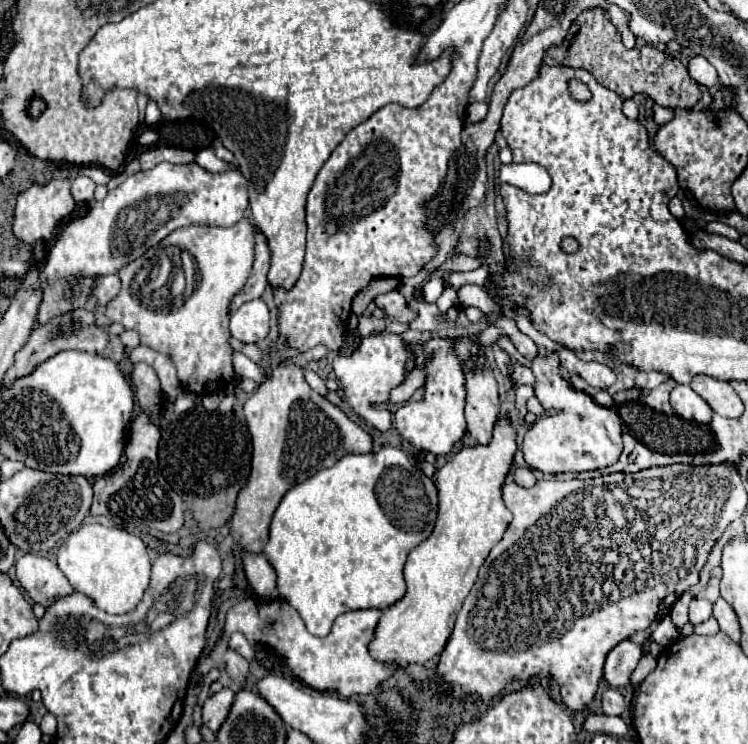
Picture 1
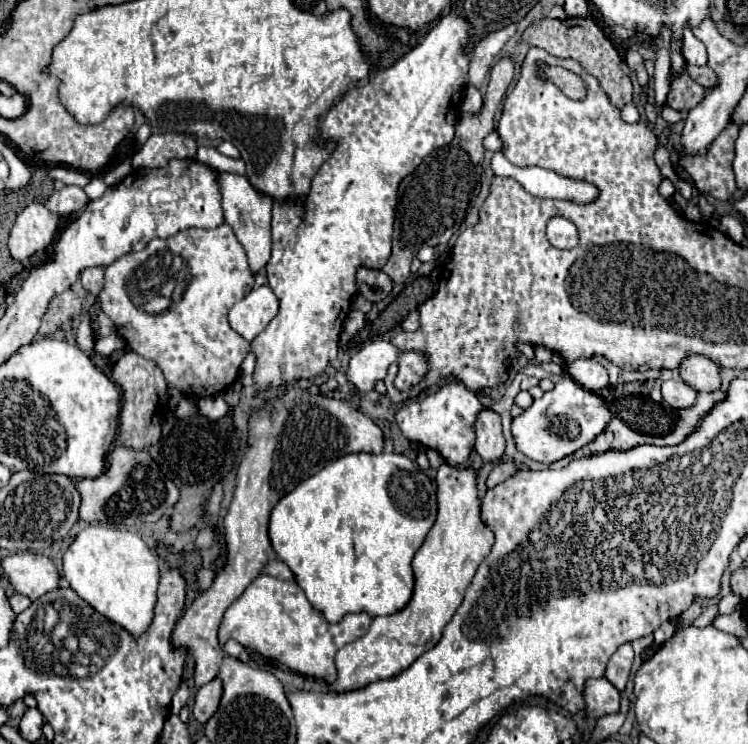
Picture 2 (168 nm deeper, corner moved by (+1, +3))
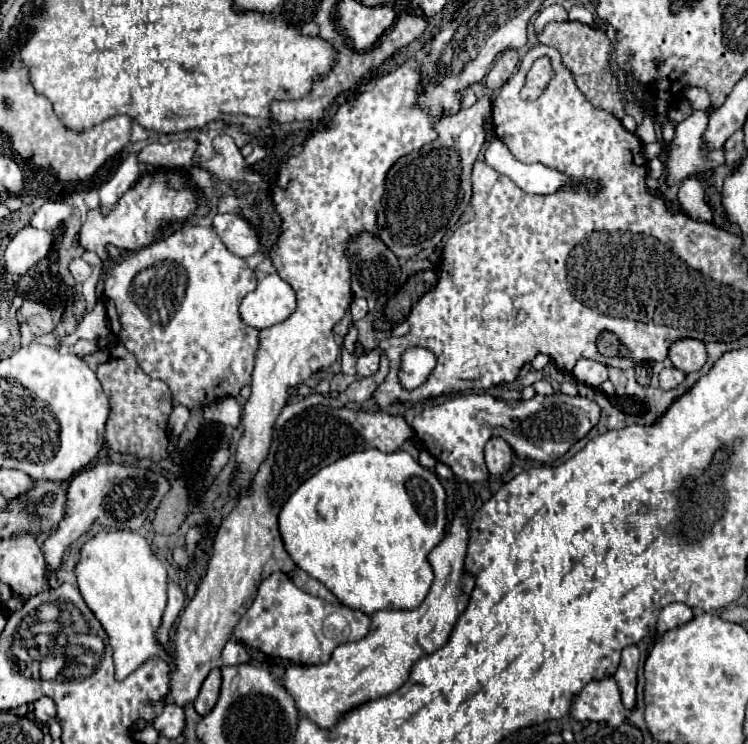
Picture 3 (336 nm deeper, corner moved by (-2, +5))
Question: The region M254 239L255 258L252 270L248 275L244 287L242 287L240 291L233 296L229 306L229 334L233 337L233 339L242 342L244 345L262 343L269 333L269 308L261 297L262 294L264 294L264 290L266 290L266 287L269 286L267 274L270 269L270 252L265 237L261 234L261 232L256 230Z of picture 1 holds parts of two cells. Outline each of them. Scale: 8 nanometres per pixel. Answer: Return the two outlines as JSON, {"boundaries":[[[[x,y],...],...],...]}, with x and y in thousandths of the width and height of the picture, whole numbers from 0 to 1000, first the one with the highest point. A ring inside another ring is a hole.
{"boundaries":[[[[341,310],[341,347],[337,363],[326,382],[311,398],[306,411],[306,423],[311,422],[324,409],[334,403],[349,402],[353,390],[360,384],[357,368],[361,362],[361,339],[354,319],[349,312]]],[[[350,402],[334,403],[306,423],[306,449],[326,464],[353,460],[360,448],[360,414]]]]}

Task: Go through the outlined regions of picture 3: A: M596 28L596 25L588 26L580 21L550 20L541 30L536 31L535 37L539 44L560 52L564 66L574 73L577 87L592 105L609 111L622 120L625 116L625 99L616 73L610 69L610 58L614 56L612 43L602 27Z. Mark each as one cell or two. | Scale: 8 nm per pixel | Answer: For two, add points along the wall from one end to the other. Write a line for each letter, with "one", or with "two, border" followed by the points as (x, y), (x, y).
A: one

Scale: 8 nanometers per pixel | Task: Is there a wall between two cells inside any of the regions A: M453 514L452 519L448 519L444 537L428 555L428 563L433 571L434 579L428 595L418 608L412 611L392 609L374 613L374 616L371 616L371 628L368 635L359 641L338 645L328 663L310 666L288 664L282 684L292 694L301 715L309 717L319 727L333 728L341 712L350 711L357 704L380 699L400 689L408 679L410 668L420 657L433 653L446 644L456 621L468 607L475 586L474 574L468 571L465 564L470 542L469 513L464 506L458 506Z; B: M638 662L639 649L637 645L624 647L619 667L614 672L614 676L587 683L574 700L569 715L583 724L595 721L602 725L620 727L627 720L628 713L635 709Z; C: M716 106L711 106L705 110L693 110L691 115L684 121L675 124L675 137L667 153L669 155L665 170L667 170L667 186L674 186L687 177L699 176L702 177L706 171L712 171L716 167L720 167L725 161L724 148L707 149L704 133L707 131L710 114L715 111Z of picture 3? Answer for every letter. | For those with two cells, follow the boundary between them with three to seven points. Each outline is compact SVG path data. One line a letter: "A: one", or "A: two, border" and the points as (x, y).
A: one
B: two, border (613, 676), (612, 678), (619, 689), (621, 702), (628, 712)
C: one

